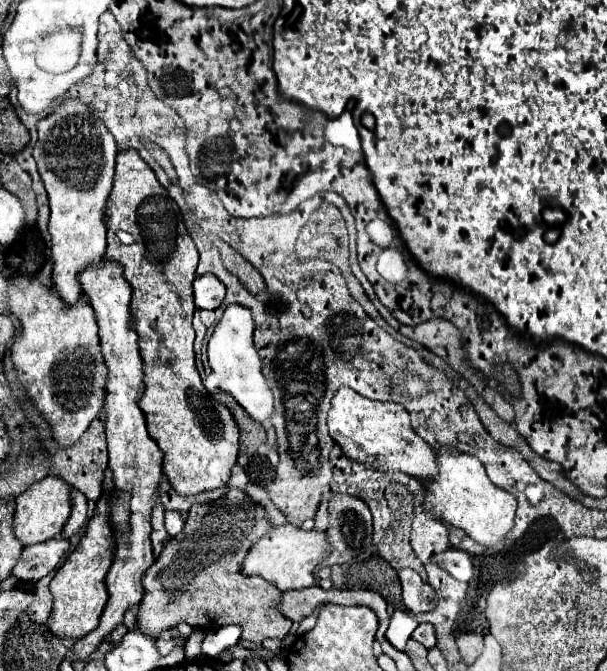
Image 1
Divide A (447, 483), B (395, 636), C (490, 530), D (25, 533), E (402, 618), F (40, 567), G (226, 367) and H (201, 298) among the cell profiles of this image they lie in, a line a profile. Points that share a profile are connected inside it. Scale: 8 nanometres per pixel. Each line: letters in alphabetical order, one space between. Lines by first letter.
A C
B E
D
F
G
H

